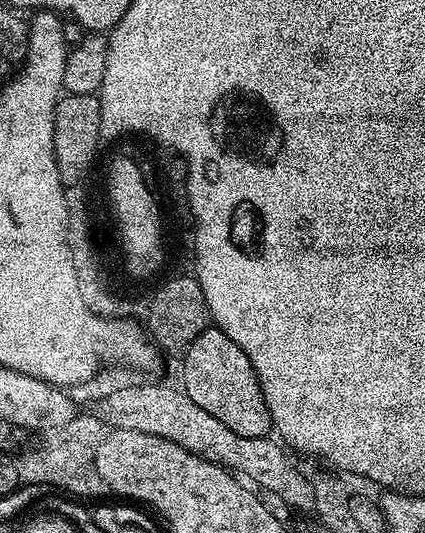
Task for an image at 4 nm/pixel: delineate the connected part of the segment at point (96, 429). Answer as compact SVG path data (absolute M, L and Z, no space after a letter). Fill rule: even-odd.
M96 414L79 417L73 424L75 438L69 441L55 441L47 447L39 447L25 454L17 466L24 484L48 487L51 485L63 489L79 497L106 497L121 499L121 489L113 489L113 481L101 473L101 445L109 441L109 437L117 437L123 428L112 428L105 425Z

